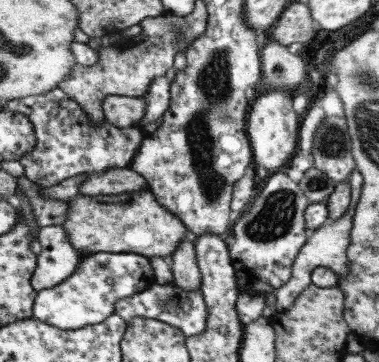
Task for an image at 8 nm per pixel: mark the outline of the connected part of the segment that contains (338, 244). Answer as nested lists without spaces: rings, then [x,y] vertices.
[[[353,168],[350,173],[348,183],[350,186],[350,197],[347,210],[342,214],[342,217],[339,217],[336,221],[327,222],[325,225],[318,227],[318,229],[308,232],[307,241],[304,242],[304,245],[302,245],[299,252],[296,254],[296,257],[293,259],[290,277],[286,280],[286,283],[284,283],[282,287],[272,292],[275,297],[274,306],[276,311],[288,309],[293,304],[296,296],[310,283],[311,271],[314,268],[328,268],[338,275],[338,277],[345,276],[347,267],[349,266],[345,251],[346,246],[349,244],[351,217],[354,206],[358,201],[362,185],[362,176],[355,168]]]

